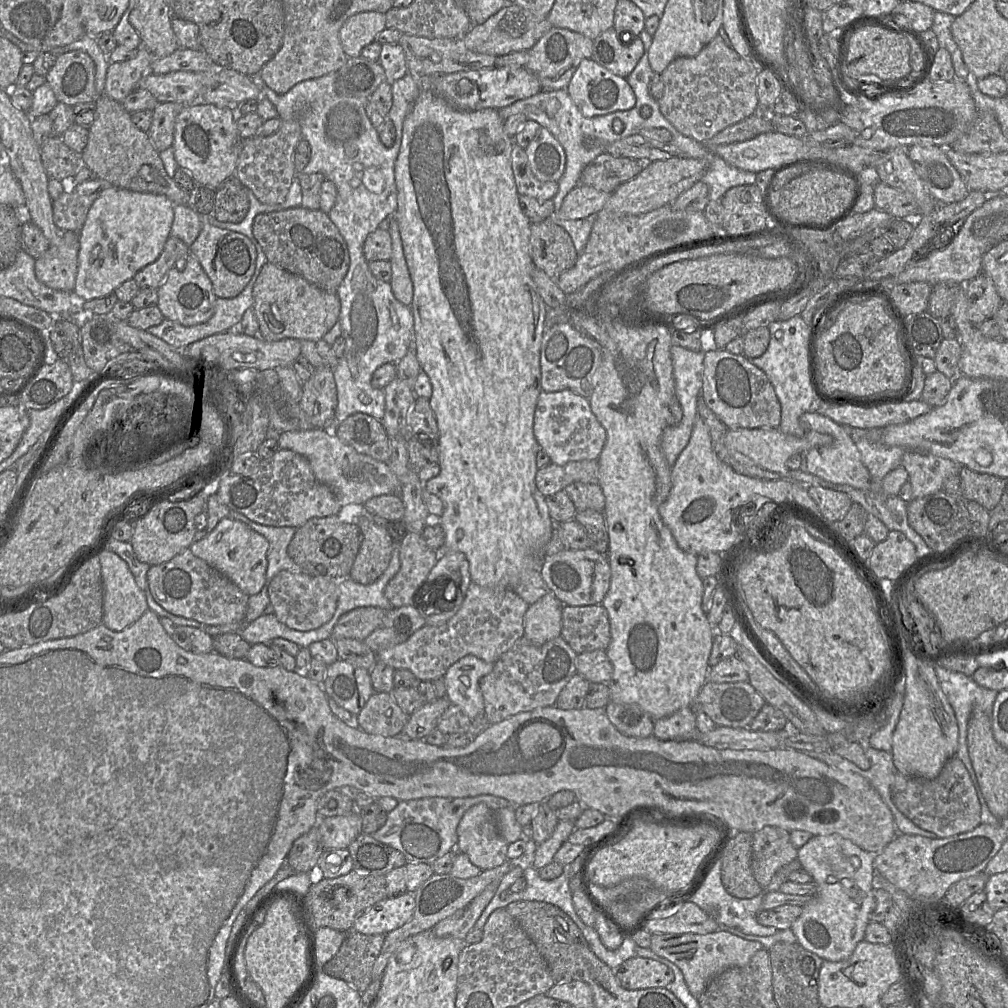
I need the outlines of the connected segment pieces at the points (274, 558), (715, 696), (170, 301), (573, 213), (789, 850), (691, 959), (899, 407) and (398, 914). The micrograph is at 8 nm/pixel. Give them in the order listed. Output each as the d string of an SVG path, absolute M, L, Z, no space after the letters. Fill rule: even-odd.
M230 511L229 518L243 522L256 532L263 535L269 542L267 552L267 583L281 571L290 571L293 573L302 573L301 568L290 558L288 546L292 540L296 529L295 527L276 527L259 524L247 518L245 515Z
M707 681L690 707L701 709L716 726L749 728L765 703L749 682Z
M190 253L183 270L172 268L165 282L157 289L158 303L164 318L184 326L195 326L208 321L214 314L216 295L212 283L202 268L199 260Z
M577 184L565 197L560 210L554 215L560 219L584 219L595 217L611 197L612 193Z
M766 826L752 836L751 869L755 880L766 888L784 865L797 858L790 832L775 826Z
M717 931L703 935L655 933L651 935L649 949L674 963L681 970L689 992L698 999L713 978L727 969L745 966L757 951L763 949L763 946L726 931Z
M910 399L903 403L888 403L873 408L827 405L820 402L817 412L842 426L872 429L907 423L931 409L922 399Z
M409 892L397 897L386 897L363 911L354 921L351 930L368 935L386 935L409 921L414 910L414 895Z

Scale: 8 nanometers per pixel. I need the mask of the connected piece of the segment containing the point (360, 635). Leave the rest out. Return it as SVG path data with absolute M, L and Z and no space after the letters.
M373 606L355 608L338 619L330 639L351 638L363 641L382 624L386 614L386 610Z

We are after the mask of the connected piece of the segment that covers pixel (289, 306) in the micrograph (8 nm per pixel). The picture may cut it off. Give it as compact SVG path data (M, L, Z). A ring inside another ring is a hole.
M270 262L262 267L252 293L259 334L264 340L320 340L340 319L341 303L336 293L328 293Z

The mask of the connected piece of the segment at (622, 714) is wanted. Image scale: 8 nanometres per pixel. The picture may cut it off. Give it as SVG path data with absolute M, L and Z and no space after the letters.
M609 701L603 710L621 734L636 738L653 735L654 719L639 707Z

